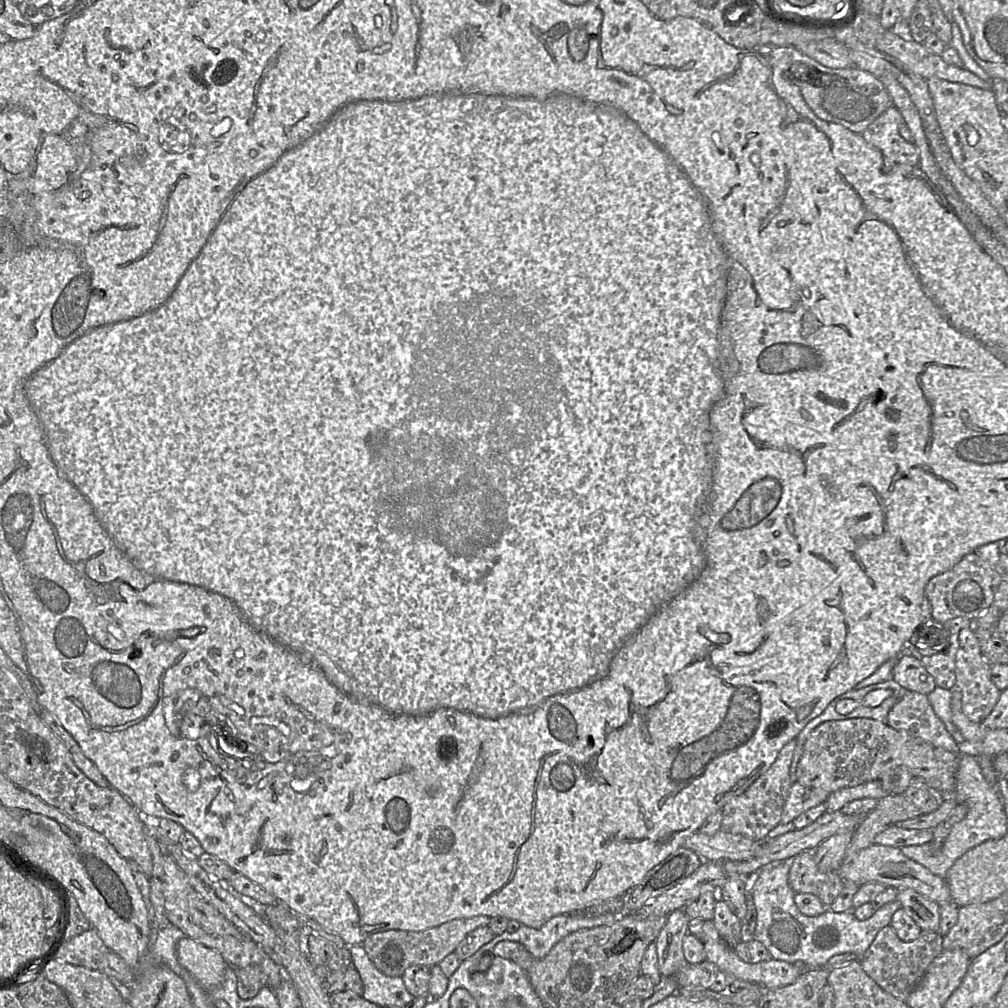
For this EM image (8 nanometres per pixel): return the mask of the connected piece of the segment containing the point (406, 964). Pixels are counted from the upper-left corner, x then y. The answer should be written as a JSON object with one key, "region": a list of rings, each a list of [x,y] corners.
{"region":[[[488,916],[459,918],[423,931],[388,930],[367,937],[362,946],[375,967],[390,977],[401,977],[413,965],[433,967],[454,952],[468,933],[481,926],[488,926]]]}

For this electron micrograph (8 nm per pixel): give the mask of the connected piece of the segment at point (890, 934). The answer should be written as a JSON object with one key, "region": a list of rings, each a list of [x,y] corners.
{"region":[[[886,926],[877,933],[859,962],[863,971],[885,992],[905,1002],[929,965],[943,950],[943,936],[939,932],[922,930],[915,940],[904,942],[891,926]]]}

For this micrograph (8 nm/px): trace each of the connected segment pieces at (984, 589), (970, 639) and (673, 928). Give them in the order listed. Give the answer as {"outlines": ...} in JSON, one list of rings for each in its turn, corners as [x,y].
{"outlines":[[[[966,554],[951,569],[935,575],[926,584],[925,597],[931,606],[931,618],[941,623],[955,617],[976,619],[991,606],[1001,581],[999,574],[978,555]]],[[[963,628],[959,632],[959,647],[955,659],[955,686],[962,692],[962,711],[972,722],[981,723],[994,709],[1001,691],[990,676],[990,664],[982,657],[978,641],[972,628]]],[[[674,910],[667,915],[667,921],[655,940],[658,969],[665,977],[673,975],[684,965],[682,942],[688,933],[689,918],[683,910]]]]}

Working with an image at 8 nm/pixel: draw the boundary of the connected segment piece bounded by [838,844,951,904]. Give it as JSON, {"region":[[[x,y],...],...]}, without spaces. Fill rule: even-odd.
{"region":[[[872,844],[859,851],[850,865],[844,865],[843,860],[838,874],[844,882],[854,882],[857,885],[875,882],[896,890],[910,888],[938,904],[951,901],[950,889],[945,879],[933,874],[916,861],[907,858],[898,847]]]}

